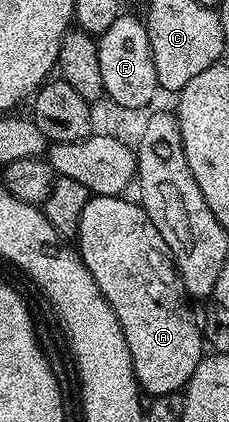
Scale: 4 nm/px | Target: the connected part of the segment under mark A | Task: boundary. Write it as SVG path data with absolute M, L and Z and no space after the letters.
M89 196L80 220L78 252L90 275L94 275L94 283L98 283L102 295L106 295L106 303L110 303L110 307L114 307L114 315L118 315L122 335L126 335L126 347L130 347L136 384L149 398L180 393L188 384L190 375L194 375L194 367L198 367L200 360L206 356L204 335L198 321L188 310L190 301L176 271L170 244L160 234L159 227L148 218L146 210L124 200L123 196Z

